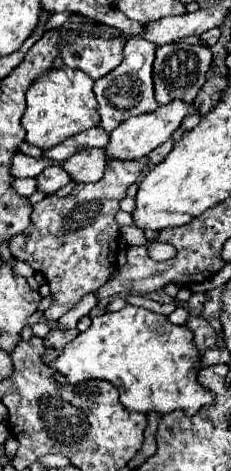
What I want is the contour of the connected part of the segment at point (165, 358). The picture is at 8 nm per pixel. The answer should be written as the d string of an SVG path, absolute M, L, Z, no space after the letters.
M125 306L119 312L107 312L103 316L93 318L89 330L81 332L71 344L65 346L63 354L51 362L49 366L57 370L63 376L57 376L59 382L69 382L77 384L83 380L99 378L99 380L109 380L119 388L121 394L121 404L127 410L135 412L159 412L159 414L169 414L173 410L185 410L189 416L195 414L201 406L209 406L213 402L213 394L205 390L197 382L197 364L199 364L199 350L193 344L193 334L189 328L175 326L167 320L163 314L155 314L145 308L137 306Z

